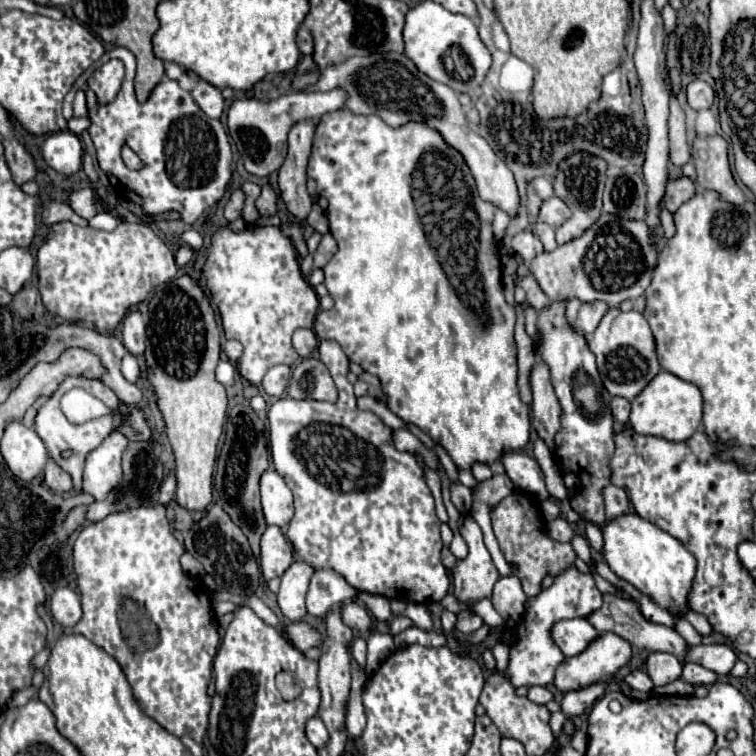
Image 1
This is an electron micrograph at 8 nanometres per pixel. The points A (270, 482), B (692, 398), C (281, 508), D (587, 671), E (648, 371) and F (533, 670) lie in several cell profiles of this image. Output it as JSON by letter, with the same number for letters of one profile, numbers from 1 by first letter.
{"A":1,"B":2,"C":1,"D":3,"E":4,"F":5}

